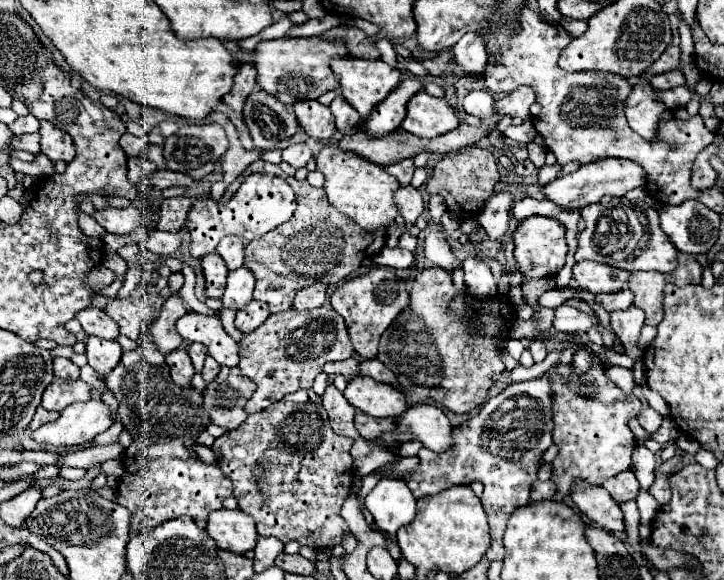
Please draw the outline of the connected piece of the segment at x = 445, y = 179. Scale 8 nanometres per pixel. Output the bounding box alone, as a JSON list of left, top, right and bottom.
[425,147,499,219]

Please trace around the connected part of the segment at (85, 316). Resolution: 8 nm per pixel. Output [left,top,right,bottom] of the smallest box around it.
[75,307,119,339]

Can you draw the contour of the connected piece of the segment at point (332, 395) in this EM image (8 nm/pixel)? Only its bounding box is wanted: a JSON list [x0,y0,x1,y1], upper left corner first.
[323,385,359,439]

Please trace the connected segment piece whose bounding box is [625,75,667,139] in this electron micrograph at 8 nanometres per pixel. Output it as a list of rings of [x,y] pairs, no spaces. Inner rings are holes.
[[[639,75],[637,85],[633,87],[627,105],[625,105],[625,115],[633,131],[637,131],[645,139],[655,137],[655,127],[661,115],[667,111],[663,101],[655,99],[655,89],[651,87],[649,79],[645,75]]]

